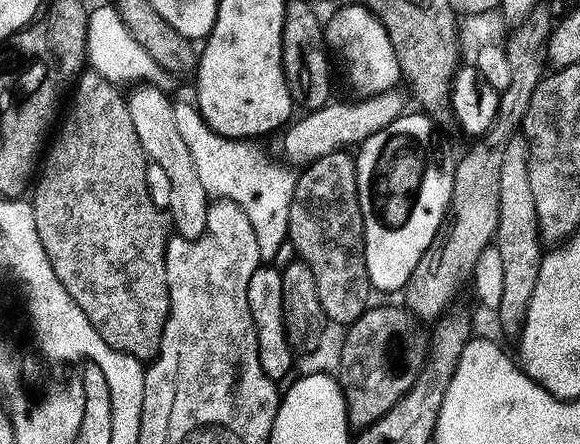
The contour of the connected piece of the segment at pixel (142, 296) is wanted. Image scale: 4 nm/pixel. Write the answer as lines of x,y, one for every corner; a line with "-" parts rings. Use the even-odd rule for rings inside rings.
91,68
83,69
82,73
77,75
77,82
78,87
74,90
74,103
71,104
70,111
67,112
66,119
62,122
62,131
59,132
54,147
52,147
53,142
49,147
49,150
51,149
50,155
45,155
40,166
40,173
32,186
34,198
29,199
29,204
36,220
36,236
40,236
40,244
52,264
52,272
56,272
56,276
60,280
60,284
64,284
68,296
72,296
72,300
76,300
80,312
84,312
84,316
90,321
92,328
96,328
96,332
102,337
104,344
108,344
113,350
119,350
121,354
127,354
146,364
158,355
164,324
170,315
170,293
166,279
166,244
168,241
166,226
168,230
168,218
163,211
163,215
158,211
157,204
150,199
148,180
142,177
142,165
148,162
148,159
144,151
138,154
140,146
134,146
136,128
132,128
132,116
128,116
126,98
118,91
121,89
-
134,154
138,154
138,162
134,162
134,166
130,166
130,158
134,158

